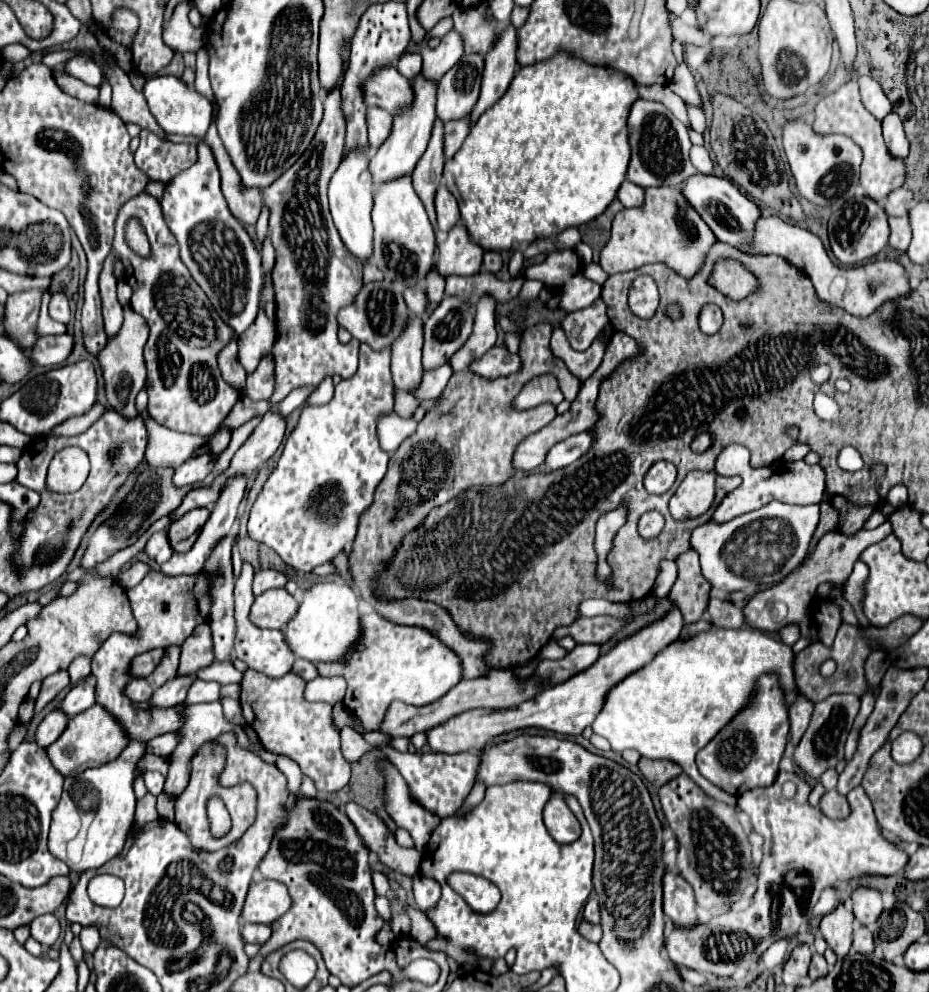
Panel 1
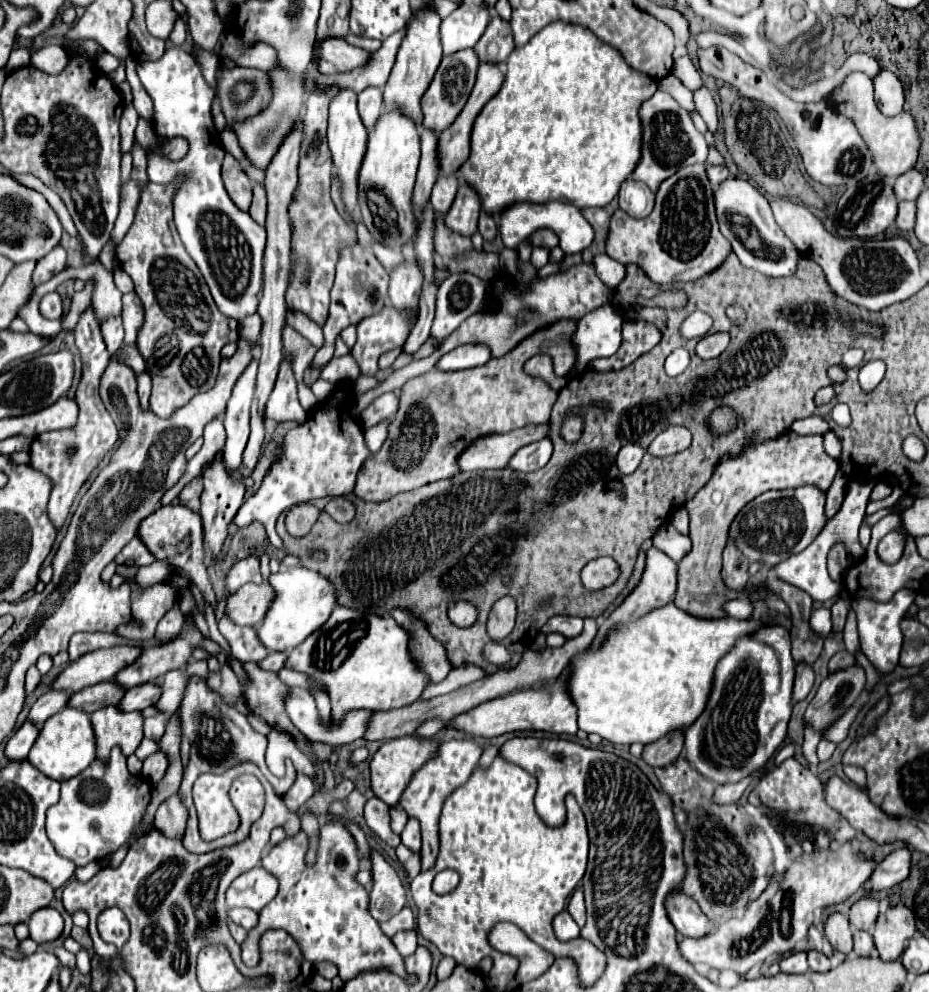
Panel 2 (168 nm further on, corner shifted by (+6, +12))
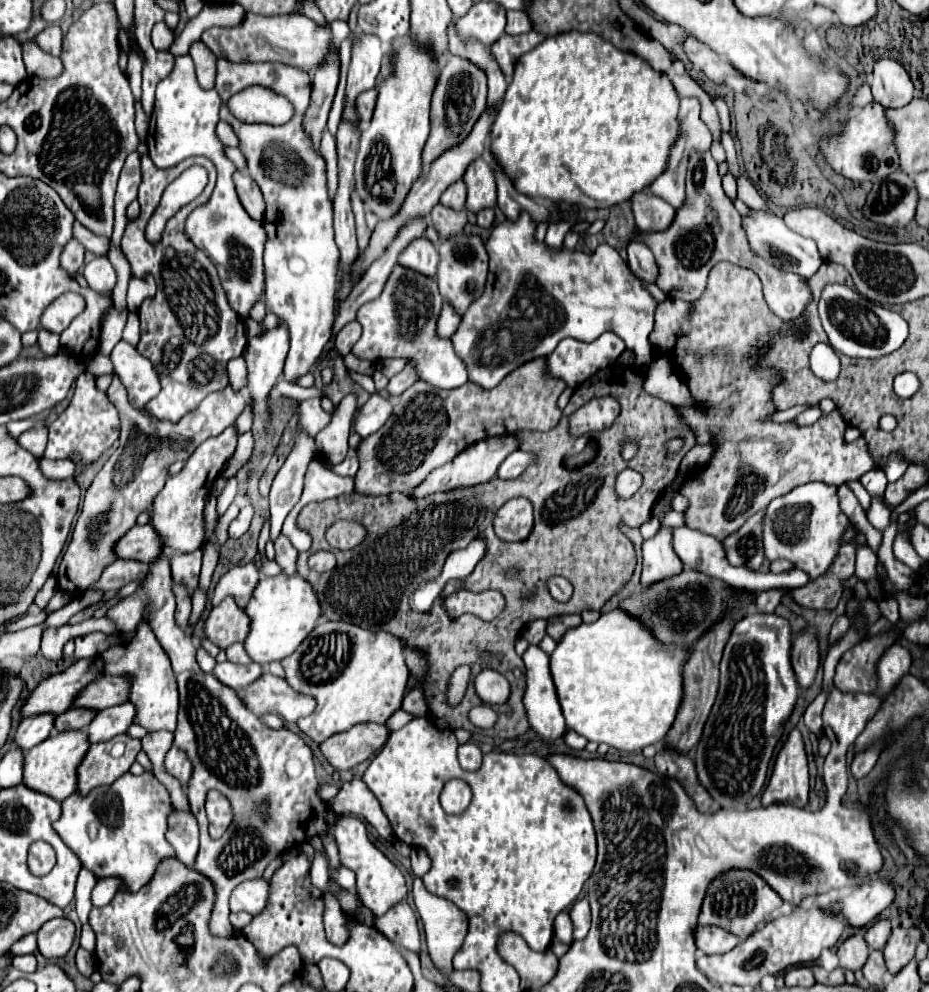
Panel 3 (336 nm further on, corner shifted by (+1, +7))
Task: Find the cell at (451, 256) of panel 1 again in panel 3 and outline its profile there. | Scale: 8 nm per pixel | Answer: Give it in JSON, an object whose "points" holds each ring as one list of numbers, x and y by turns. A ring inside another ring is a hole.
{"points":[[478,157,478,161,470,163,462,179,468,187,468,199,464,207,466,211,476,215,478,211,496,205,496,181,494,181,494,171,490,171,488,161]]}

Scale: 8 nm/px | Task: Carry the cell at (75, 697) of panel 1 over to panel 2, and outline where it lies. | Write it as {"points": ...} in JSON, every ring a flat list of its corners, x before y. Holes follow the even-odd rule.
{"points":[[55,690,45,692,45,694,39,696,39,700,31,706,31,712,29,712,27,720,33,722,37,728,41,728,47,718,51,718,53,714,57,714,57,712,65,706,67,698,69,698,67,692,55,692]]}

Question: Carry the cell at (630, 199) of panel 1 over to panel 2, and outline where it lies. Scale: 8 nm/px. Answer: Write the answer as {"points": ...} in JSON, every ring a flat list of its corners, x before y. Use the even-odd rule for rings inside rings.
{"points":[[625,180,619,190,619,206,633,218,645,218,651,214,655,194,643,182]]}

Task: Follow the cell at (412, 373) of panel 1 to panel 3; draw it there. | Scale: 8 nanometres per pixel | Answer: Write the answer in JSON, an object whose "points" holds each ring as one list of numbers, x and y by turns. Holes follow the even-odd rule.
{"points":[[418,239,418,243,412,243,406,251,402,251,402,255,398,257,398,265,420,275,434,277,438,269,438,251,428,239]]}

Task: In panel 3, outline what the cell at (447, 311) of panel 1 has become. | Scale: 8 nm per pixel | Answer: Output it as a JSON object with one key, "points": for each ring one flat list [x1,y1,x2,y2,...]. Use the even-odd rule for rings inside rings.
{"points":[[460,235,448,241,440,241,440,265,438,265,438,289,440,295,452,309,464,317,468,307,484,293,486,273,488,273,488,253,478,235]]}

